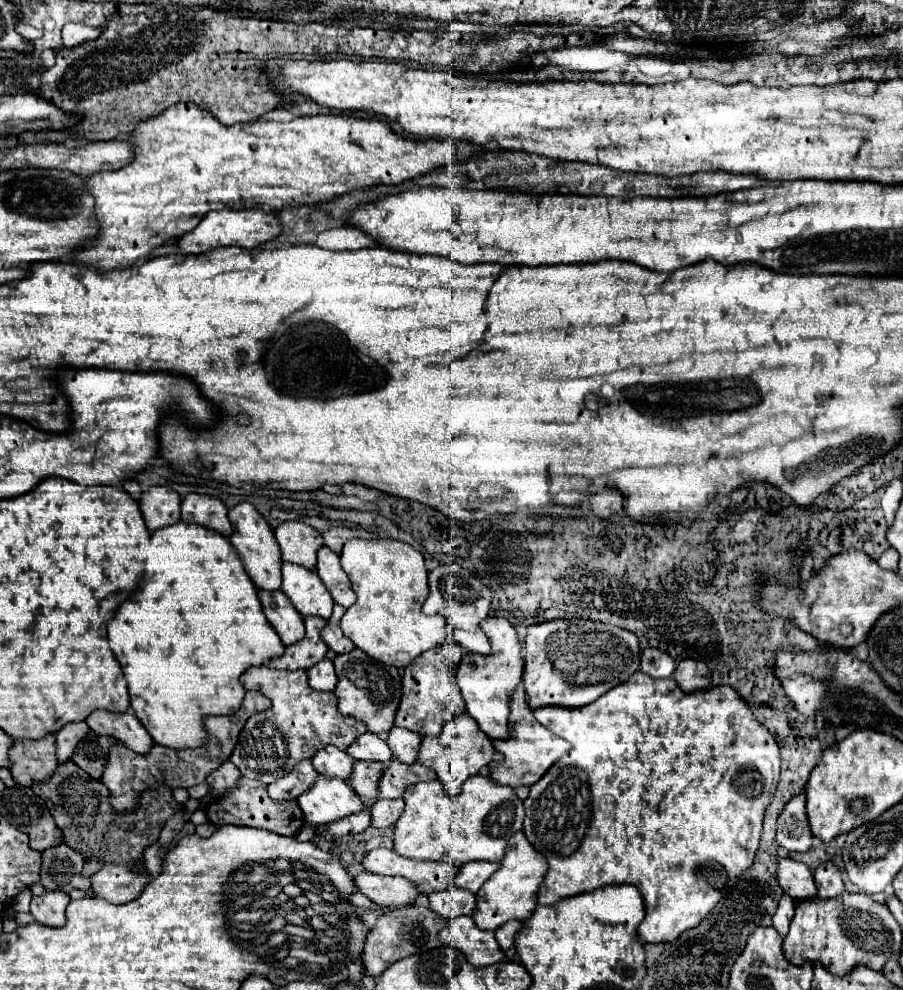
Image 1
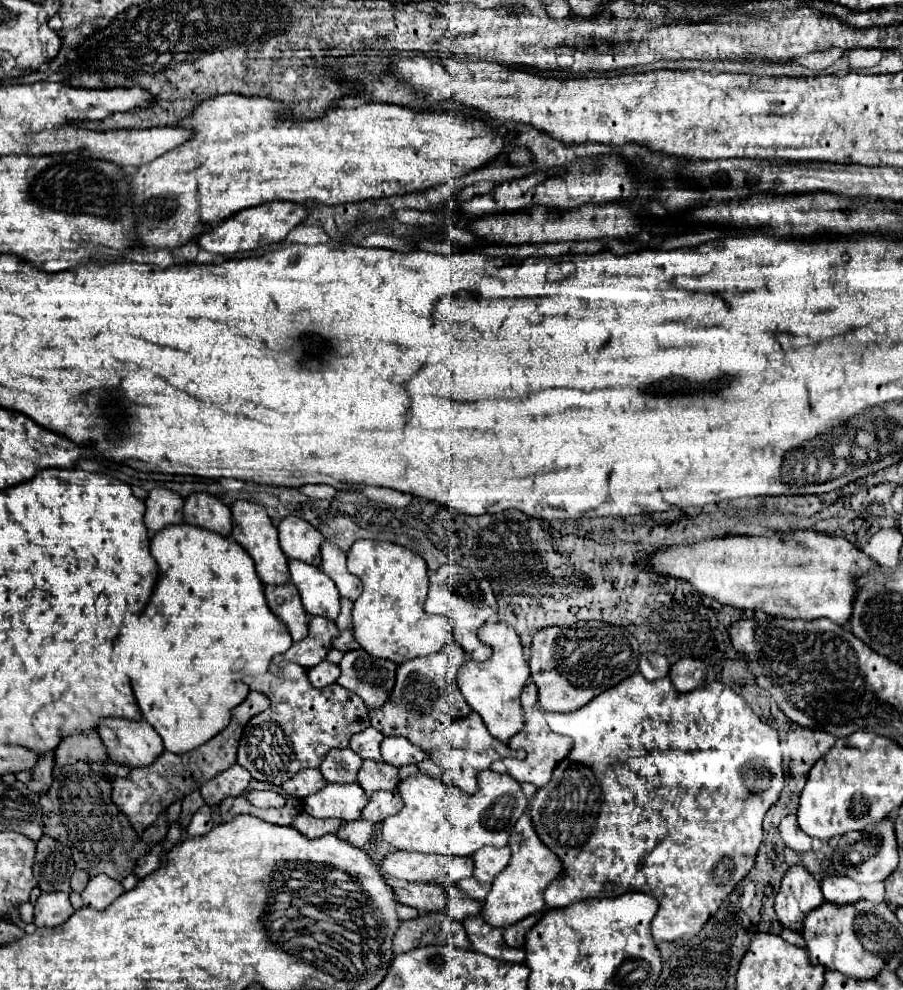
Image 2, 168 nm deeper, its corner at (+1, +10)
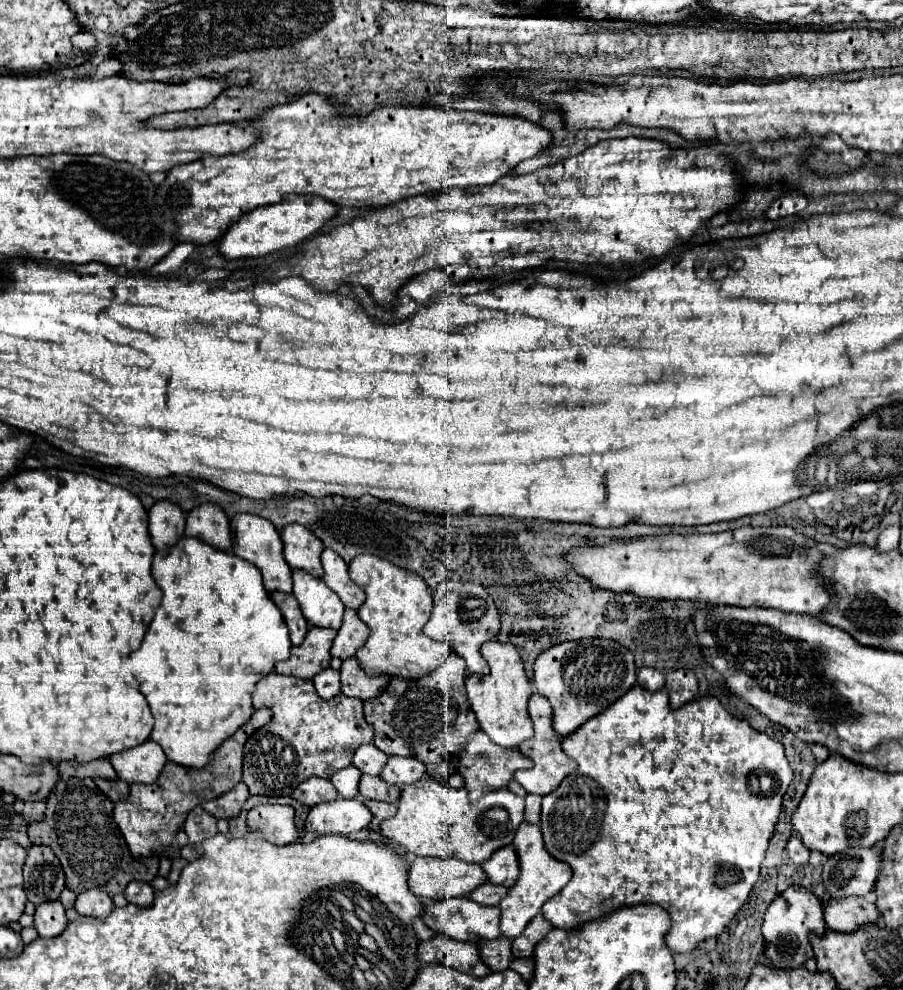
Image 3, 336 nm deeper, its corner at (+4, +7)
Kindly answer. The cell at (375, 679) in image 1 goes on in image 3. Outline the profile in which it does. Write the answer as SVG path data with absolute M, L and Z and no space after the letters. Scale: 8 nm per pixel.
M356 656L346 658L342 662L340 674L342 674L342 694L360 700L370 700L380 696L390 682L390 676L386 674L376 674L376 676L366 674L366 670L360 666Z

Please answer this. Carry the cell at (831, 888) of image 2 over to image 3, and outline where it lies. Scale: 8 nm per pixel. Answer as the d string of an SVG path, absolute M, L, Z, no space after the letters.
M840 898L832 900L824 908L824 920L830 930L852 932L868 922L878 922L876 904L866 898Z

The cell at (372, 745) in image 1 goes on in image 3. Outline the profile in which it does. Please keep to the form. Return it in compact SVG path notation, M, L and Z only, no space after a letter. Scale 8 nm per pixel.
M362 744L360 748L356 748L354 752L354 760L352 764L364 772L364 774L372 774L372 776L378 776L380 770L384 768L386 764L386 754L380 752L374 744Z

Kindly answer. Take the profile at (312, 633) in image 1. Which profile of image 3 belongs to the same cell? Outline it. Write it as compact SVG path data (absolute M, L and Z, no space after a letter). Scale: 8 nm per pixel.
M312 626L300 646L292 648L292 654L284 662L276 662L276 672L292 674L304 680L312 680L324 668L330 666L330 648L336 638L336 630Z

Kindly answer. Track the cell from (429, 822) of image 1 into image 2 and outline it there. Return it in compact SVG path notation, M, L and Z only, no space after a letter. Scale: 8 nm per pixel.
M483 771L479 773L479 791L469 795L455 785L447 785L441 779L433 779L429 775L411 775L403 779L397 787L405 807L383 821L383 839L393 845L395 849L405 851L419 851L419 853L441 853L441 855L473 855L477 849L491 845L491 847L505 847L511 835L515 821L525 813L527 799L521 791L521 785L511 779L507 773Z

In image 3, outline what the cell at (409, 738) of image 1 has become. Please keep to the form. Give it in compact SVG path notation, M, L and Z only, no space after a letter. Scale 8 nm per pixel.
M388 756L388 762L380 772L380 778L386 780L388 784L404 786L424 778L424 774L426 774L426 768L424 764L420 764L420 760L412 756Z

